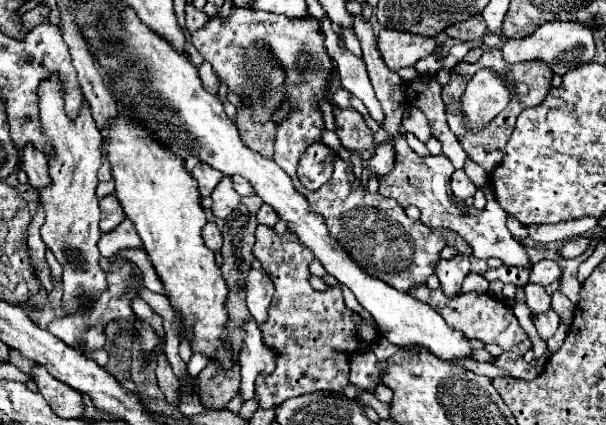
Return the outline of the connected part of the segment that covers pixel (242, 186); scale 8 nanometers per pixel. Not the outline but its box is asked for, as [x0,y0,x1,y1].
[232,175,256,195]

